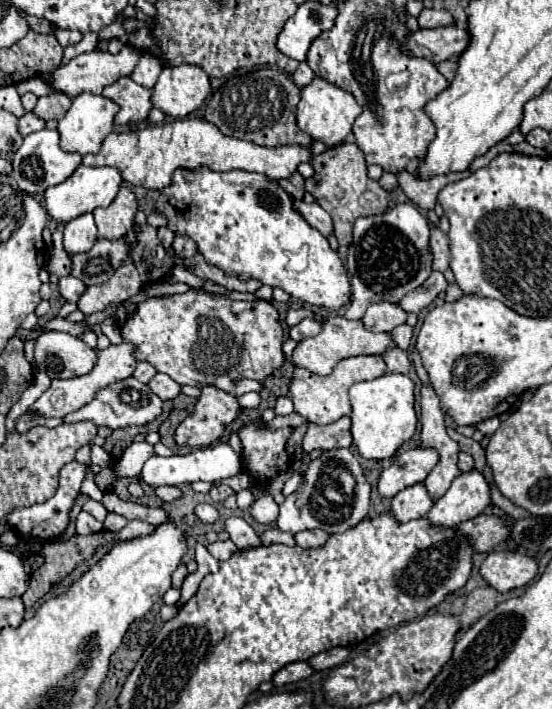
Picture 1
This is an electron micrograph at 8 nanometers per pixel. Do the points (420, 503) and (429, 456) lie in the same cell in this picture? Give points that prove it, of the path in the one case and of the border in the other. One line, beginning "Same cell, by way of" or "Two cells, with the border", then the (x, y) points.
Two cells, with the border (390, 499), (394, 497), (394, 495), (400, 493), (400, 491), (406, 489), (406, 487), (412, 487), (412, 485), (416, 485), (416, 483), (423, 484)

